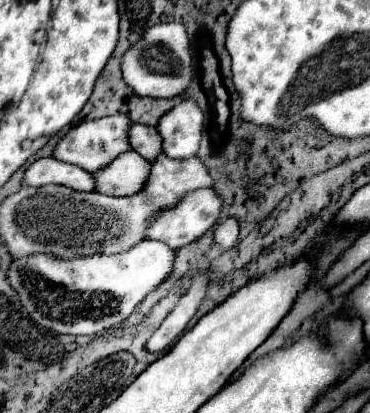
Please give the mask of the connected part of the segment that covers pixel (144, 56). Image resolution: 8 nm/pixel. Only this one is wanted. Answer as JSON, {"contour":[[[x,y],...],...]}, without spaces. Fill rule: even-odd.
{"contour":[[[157,23],[145,29],[137,45],[131,45],[121,57],[121,75],[135,95],[169,99],[185,91],[193,79],[193,61],[185,27],[181,23]]]}

